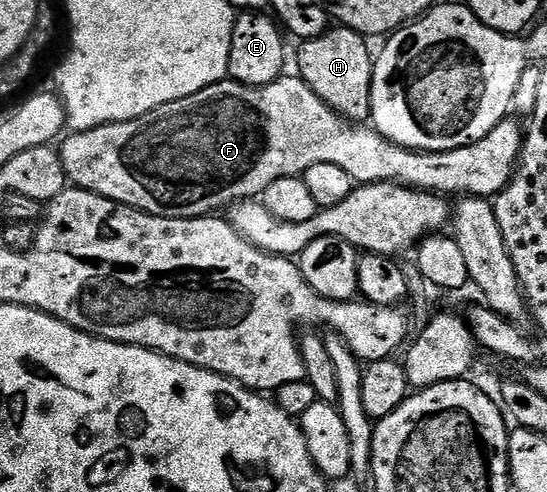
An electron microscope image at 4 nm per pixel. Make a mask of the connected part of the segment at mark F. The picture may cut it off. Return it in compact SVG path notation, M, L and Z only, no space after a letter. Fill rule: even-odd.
M283 76L276 79L275 82L269 82L263 86L245 86L243 82L233 80L223 80L214 82L208 88L196 92L192 96L184 96L184 100L172 100L172 104L160 104L152 112L140 116L136 120L127 122L113 122L107 126L97 126L91 130L71 133L71 138L63 137L61 139L60 153L62 156L62 167L66 173L67 179L77 189L87 190L93 194L104 196L113 202L119 202L121 206L130 206L133 210L142 210L146 214L155 214L161 218L201 218L203 216L213 215L223 206L229 207L239 200L254 200L262 195L264 188L272 184L272 180L281 178L292 178L305 175L306 169L312 164L336 164L348 172L348 176L354 179L358 184L369 184L372 182L393 182L399 186L408 186L412 190L425 190L427 192L437 192L442 196L462 196L470 195L476 198L493 199L494 195L499 194L501 190L510 182L510 176L514 172L518 161L518 153L522 150L522 139L524 137L523 127L517 126L511 120L503 120L488 136L484 136L479 142L471 142L469 146L461 146L455 150L435 150L427 152L425 150L409 150L403 146L397 146L395 142L389 142L384 135L379 134L377 130L366 124L355 124L341 118L336 111L328 108L312 88L300 76Z

